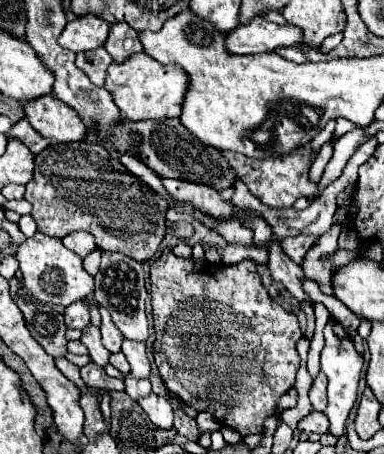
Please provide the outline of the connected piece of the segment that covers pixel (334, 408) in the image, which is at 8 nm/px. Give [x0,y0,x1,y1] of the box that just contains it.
[320,316,364,438]

